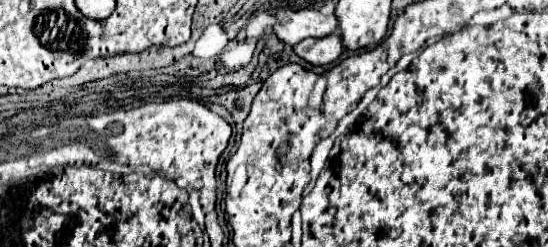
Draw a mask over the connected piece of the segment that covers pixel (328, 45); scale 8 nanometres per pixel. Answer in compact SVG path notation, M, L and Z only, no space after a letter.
M330 35L324 39L304 39L294 45L294 53L310 65L328 65L342 55L342 43L338 35Z

